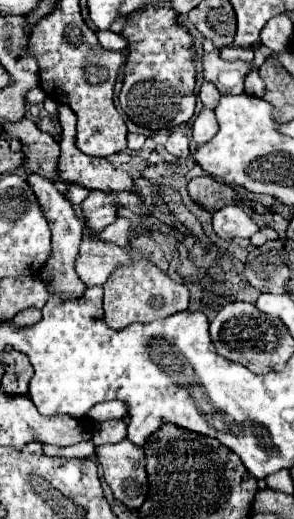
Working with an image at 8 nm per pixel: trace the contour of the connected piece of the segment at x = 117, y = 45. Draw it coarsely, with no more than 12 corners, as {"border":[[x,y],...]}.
{"border":[[97,31],[101,45],[127,51],[129,39],[113,31]]}

